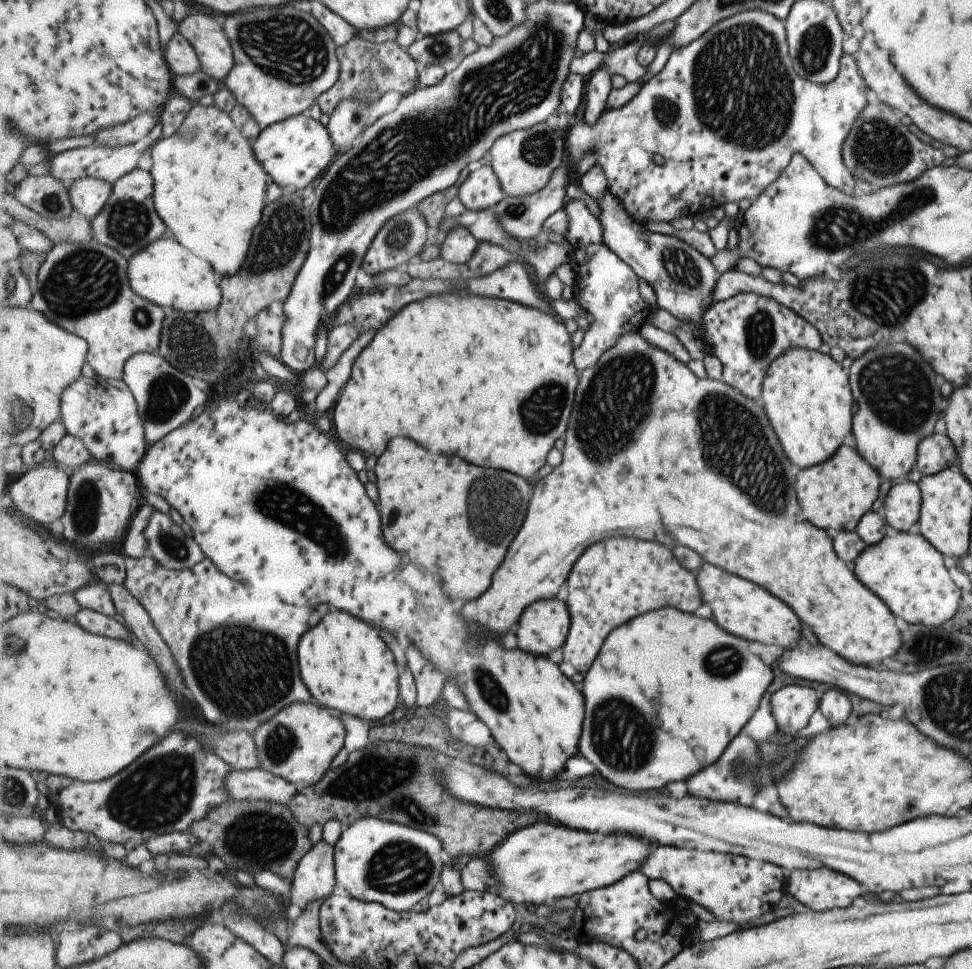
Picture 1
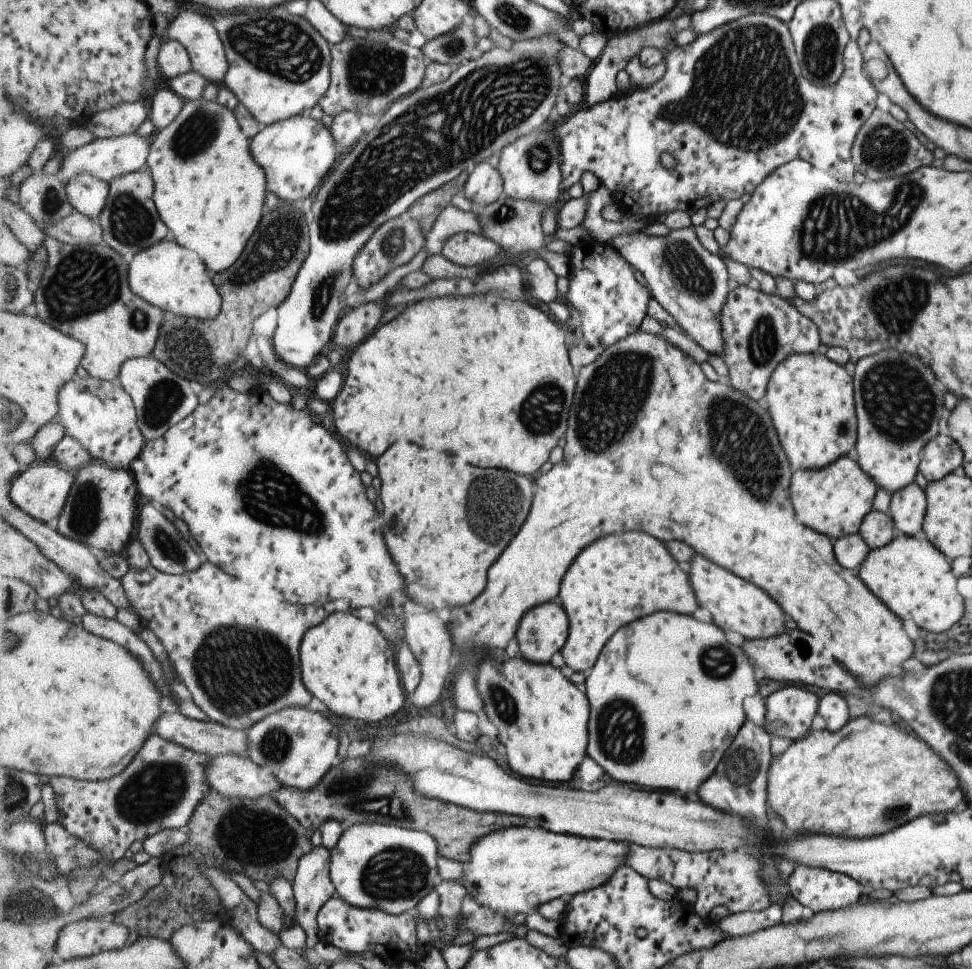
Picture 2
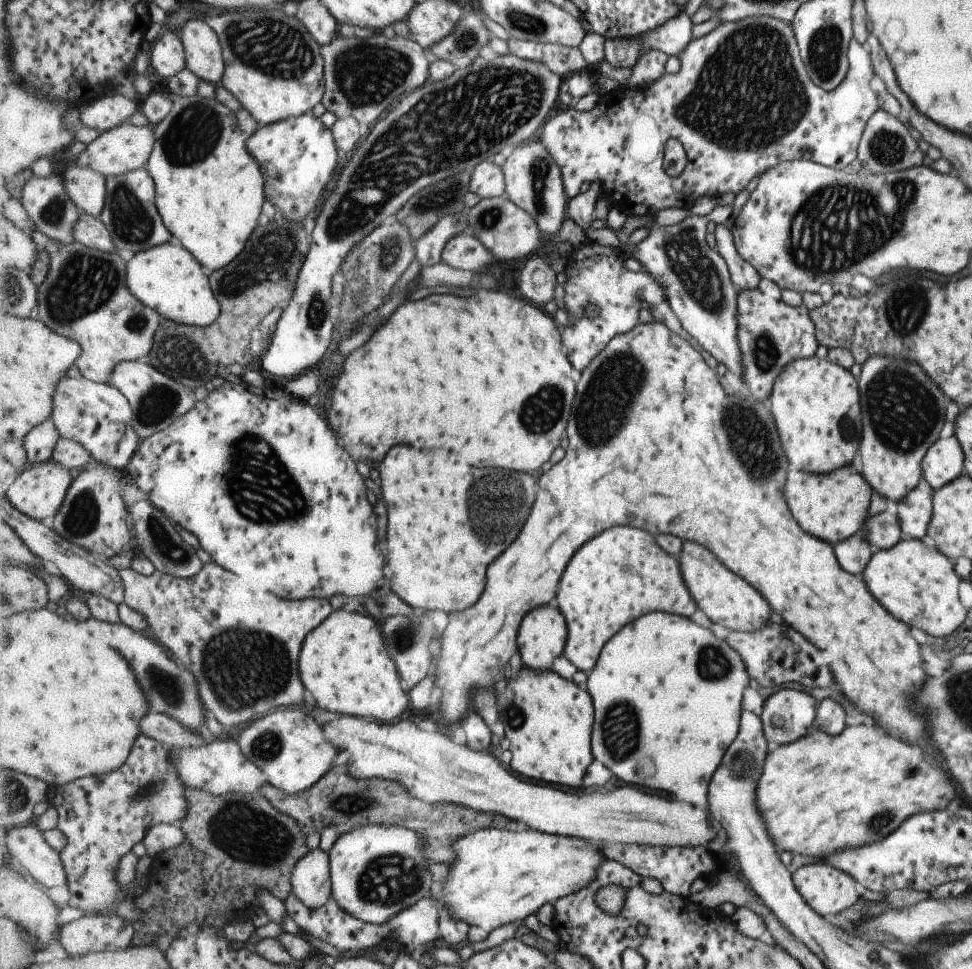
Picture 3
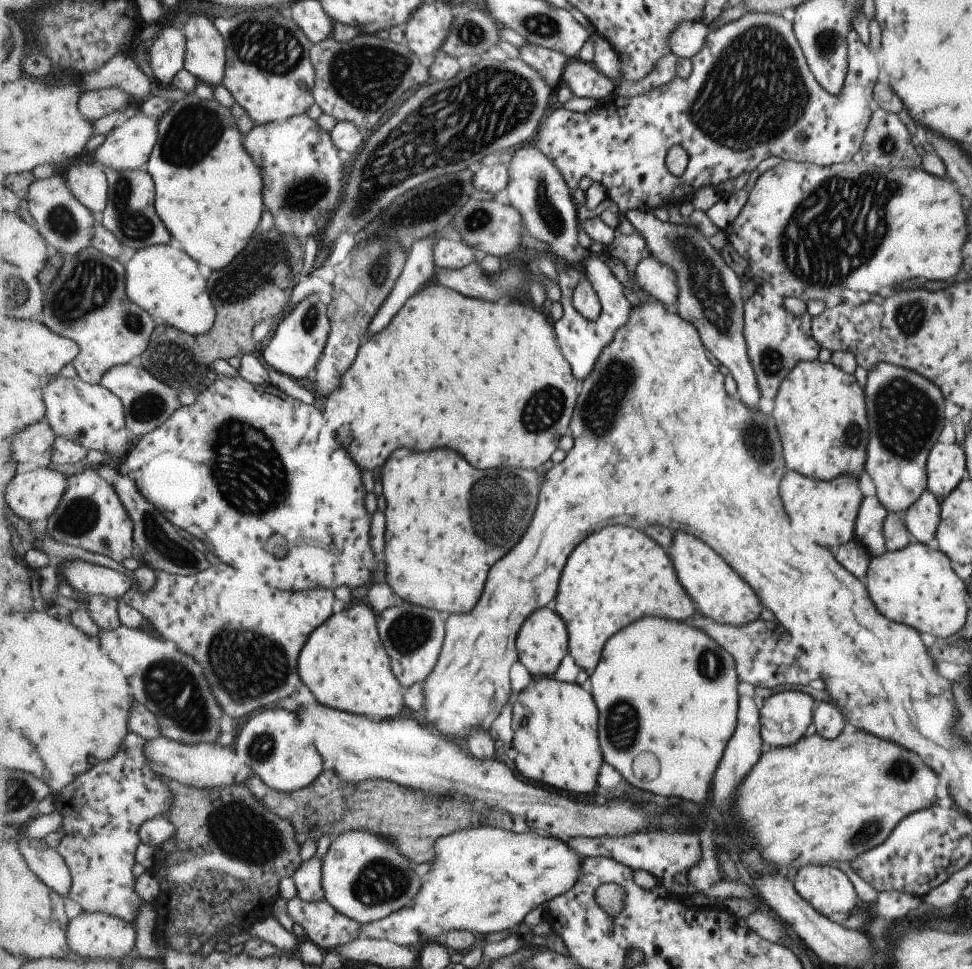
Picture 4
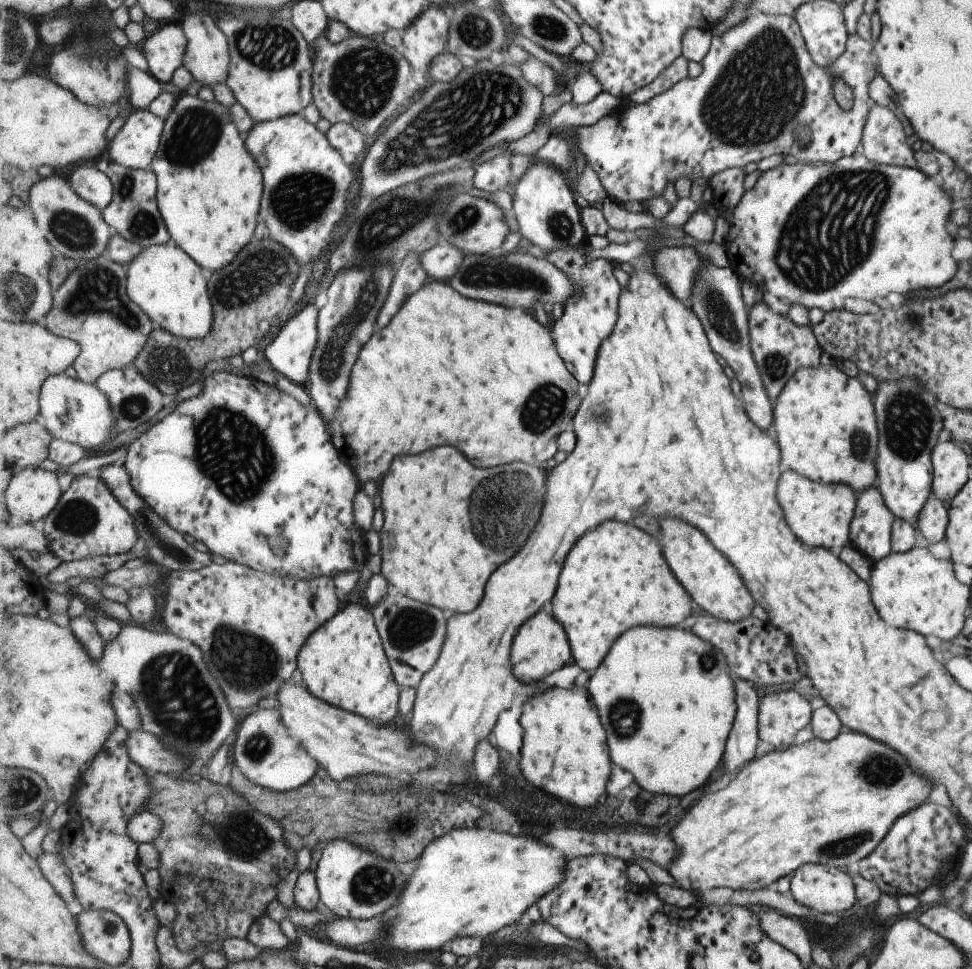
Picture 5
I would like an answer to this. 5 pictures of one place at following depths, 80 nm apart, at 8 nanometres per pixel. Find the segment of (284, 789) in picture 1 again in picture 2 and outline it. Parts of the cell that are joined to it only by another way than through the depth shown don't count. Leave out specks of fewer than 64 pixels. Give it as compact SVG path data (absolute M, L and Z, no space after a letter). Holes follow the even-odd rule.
M219 755L212 758L208 769L210 790L231 798L258 799L274 795L284 784L262 766L249 758L237 755Z

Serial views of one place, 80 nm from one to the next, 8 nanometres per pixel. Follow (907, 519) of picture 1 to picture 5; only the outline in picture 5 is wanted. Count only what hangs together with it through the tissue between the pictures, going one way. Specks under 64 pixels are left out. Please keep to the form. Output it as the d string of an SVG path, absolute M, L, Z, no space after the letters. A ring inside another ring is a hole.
M931 493L925 500L922 509L919 509L918 517L914 520L914 527L921 534L921 538L939 542L944 538L944 530L947 524L946 509Z

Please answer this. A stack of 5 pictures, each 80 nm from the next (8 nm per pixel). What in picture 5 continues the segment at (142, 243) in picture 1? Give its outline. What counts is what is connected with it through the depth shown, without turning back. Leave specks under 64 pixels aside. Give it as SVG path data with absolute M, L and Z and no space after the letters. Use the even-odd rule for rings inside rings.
M107 154L100 156L97 166L107 173L114 184L113 200L102 211L107 224L123 235L125 240L136 242L144 248L172 242L172 236L158 207L158 176L153 169L130 169L115 162Z

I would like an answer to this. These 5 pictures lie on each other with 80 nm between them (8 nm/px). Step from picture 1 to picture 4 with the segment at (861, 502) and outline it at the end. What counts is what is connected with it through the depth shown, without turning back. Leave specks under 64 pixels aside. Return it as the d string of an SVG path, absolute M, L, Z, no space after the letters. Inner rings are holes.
M787 472L787 476L783 476L783 504L787 504L787 512L791 512L791 520L795 520L795 530L825 548L835 548L855 538L854 522L863 498L857 489L857 481L849 473L822 481Z

